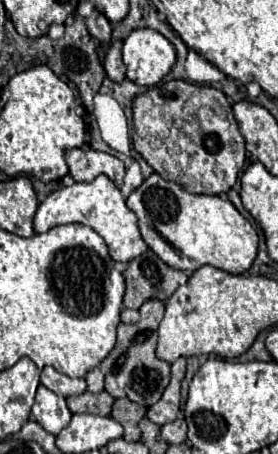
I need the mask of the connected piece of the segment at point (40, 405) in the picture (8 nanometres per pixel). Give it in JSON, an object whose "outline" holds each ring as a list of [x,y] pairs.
{"outline":[[[44,385],[38,387],[36,401],[34,401],[34,419],[52,435],[58,435],[70,423],[70,409],[66,407],[66,399],[56,395],[54,391],[46,389]]]}

